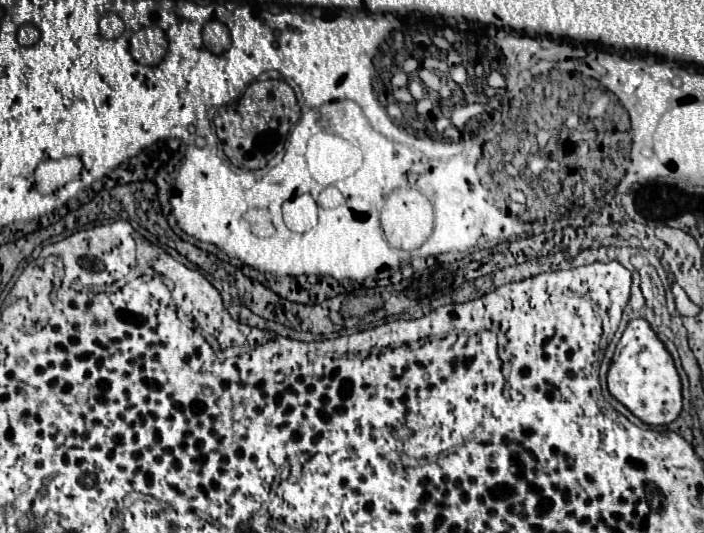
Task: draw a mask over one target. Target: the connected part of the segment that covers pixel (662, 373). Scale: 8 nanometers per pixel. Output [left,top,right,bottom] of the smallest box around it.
[607,319,681,425]

